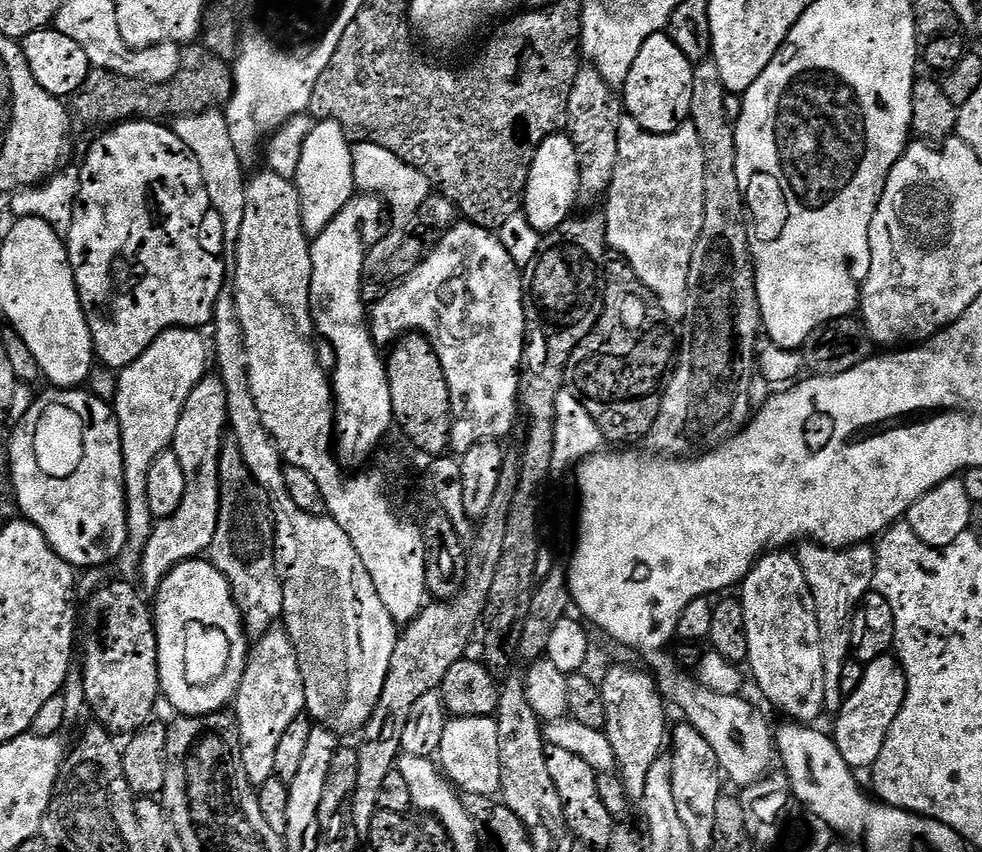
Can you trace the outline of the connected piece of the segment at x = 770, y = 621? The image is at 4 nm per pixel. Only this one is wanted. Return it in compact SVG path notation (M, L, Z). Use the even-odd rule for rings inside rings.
M788 550L761 555L742 581L746 614L746 668L752 671L760 692L789 721L815 725L824 707L824 650L816 611L802 566Z

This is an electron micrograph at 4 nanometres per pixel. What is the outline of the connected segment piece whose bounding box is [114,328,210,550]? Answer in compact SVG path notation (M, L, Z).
M168 328L151 344L151 346L140 355L137 360L129 368L123 369L119 373L116 381L116 395L114 397L114 411L116 413L116 421L120 427L120 441L122 442L122 458L124 459L124 497L126 498L126 514L128 515L128 548L134 550L142 550L146 546L146 542L150 538L154 527L154 517L150 510L150 502L146 498L146 482L150 474L150 466L158 459L163 452L169 451L172 447L172 439L174 438L174 430L178 430L178 418L182 418L182 406L186 406L186 398L190 398L190 390L194 390L194 386L198 386L198 382L203 380L206 375L208 362L210 364L210 348L199 331L190 328Z

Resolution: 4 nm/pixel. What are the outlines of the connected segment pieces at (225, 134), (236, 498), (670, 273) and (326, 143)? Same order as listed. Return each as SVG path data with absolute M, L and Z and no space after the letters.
M223 111L203 112L201 116L181 116L175 121L176 137L184 143L185 148L202 170L202 178L206 186L208 203L211 211L220 215L220 228L224 231L224 244L228 250L235 249L238 234L242 230L242 214L246 214L246 175L240 169L242 157L234 150L234 142L230 142L230 126L228 117Z
M232 438L225 439L220 451L218 482L218 530L214 530L210 562L224 575L230 586L245 633L249 637L259 638L283 617L284 583L275 568L275 534L269 505Z
M621 115L618 126L618 162L612 184L606 193L608 208L603 209L604 219L608 221L608 248L624 255L621 257L652 291L665 317L672 322L683 321L690 258L698 242L698 234L702 234L703 173L702 142L691 122L681 124L676 132L655 136L653 132L641 130L631 116Z
M332 120L313 123L306 138L306 146L302 146L302 158L298 162L294 183L300 195L304 232L313 238L322 234L322 230L325 230L342 208L351 202L356 190L352 144L345 136L342 126L338 126Z

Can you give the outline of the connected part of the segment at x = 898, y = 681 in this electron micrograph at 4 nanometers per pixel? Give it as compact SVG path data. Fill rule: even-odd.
M895 655L879 656L874 662L864 665L862 682L858 682L858 690L850 694L839 705L840 717L836 720L834 739L842 758L853 770L871 769L872 764L882 754L882 746L886 742L886 734L898 718L898 710L906 698L906 678L904 668Z

